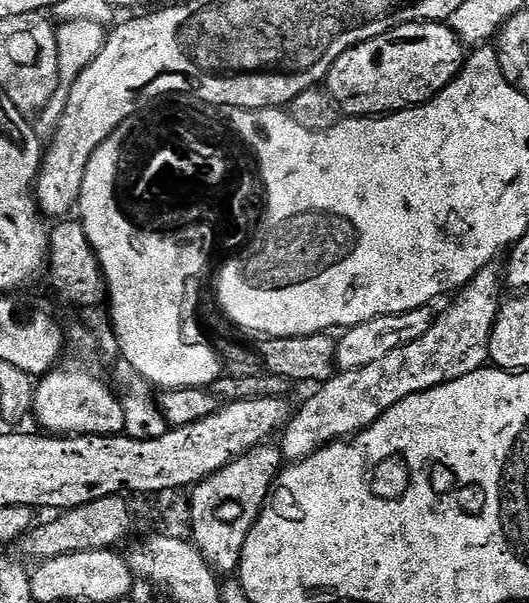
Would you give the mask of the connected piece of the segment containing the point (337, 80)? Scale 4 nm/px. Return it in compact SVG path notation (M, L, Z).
M414 20L360 42L336 58L324 87L347 117L381 116L427 104L458 77L468 52L449 23Z

